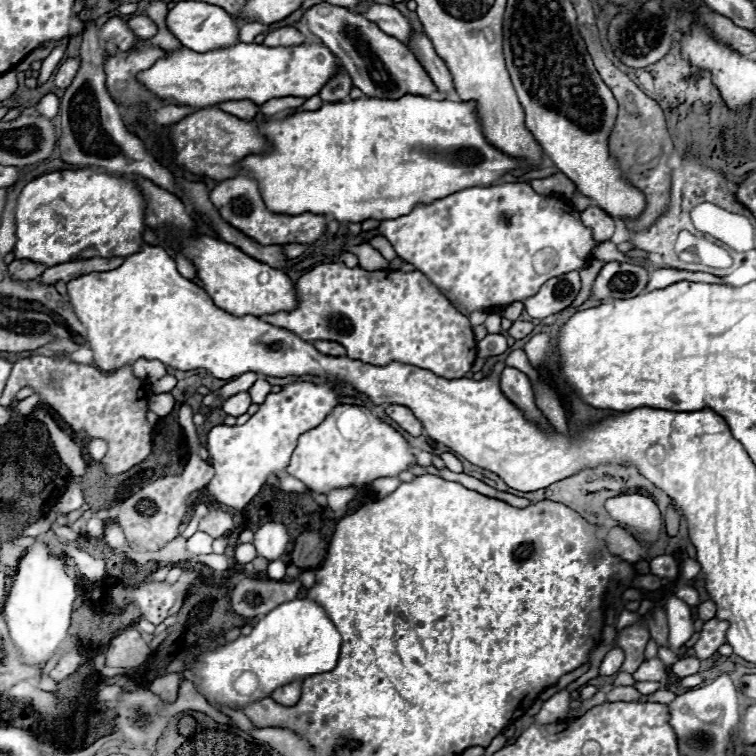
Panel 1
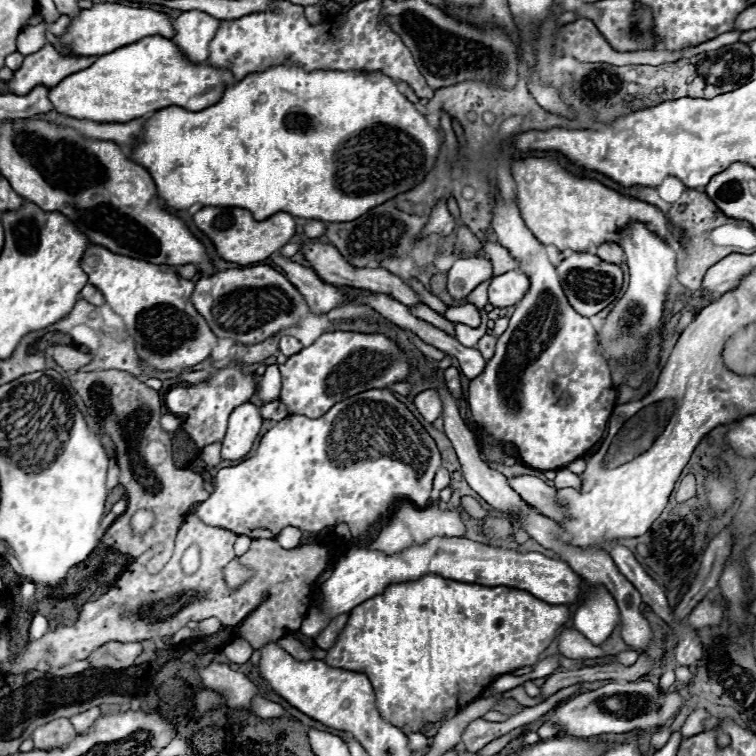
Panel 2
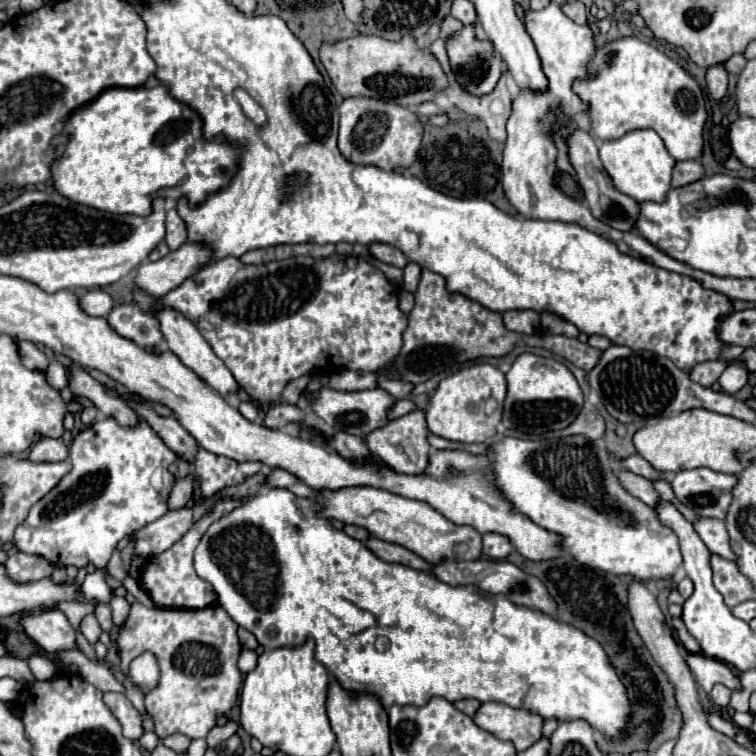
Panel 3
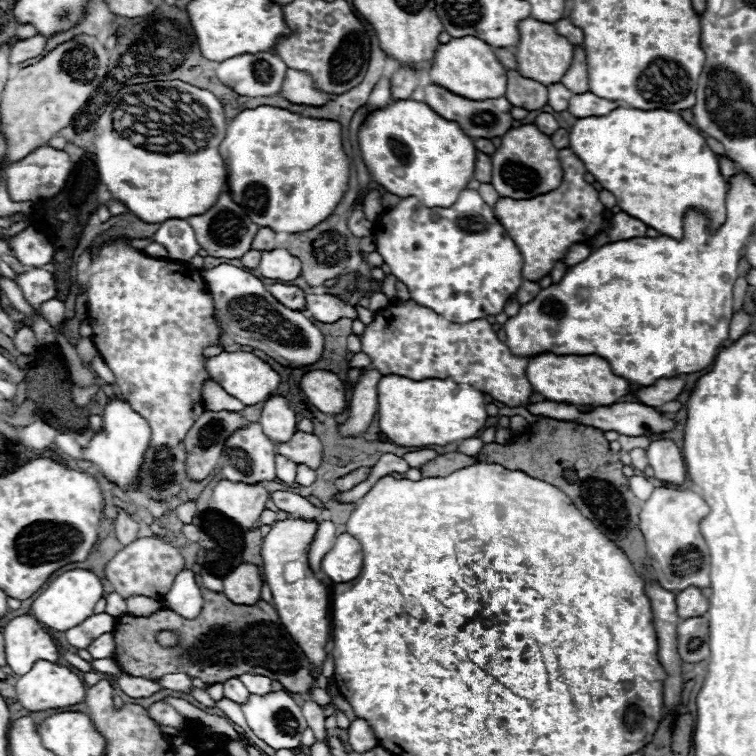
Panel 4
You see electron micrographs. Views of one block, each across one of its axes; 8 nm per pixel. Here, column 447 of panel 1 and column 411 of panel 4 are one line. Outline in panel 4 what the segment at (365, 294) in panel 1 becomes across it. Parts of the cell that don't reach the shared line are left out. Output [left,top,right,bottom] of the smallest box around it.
[360,300,532,406]

